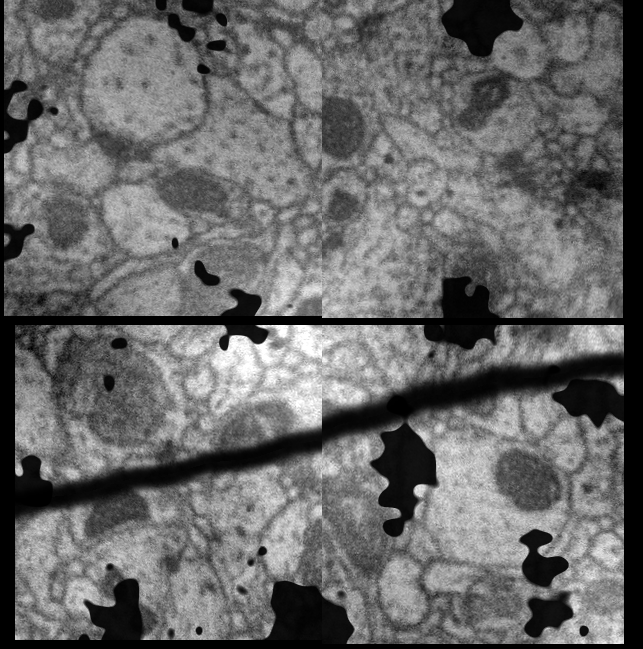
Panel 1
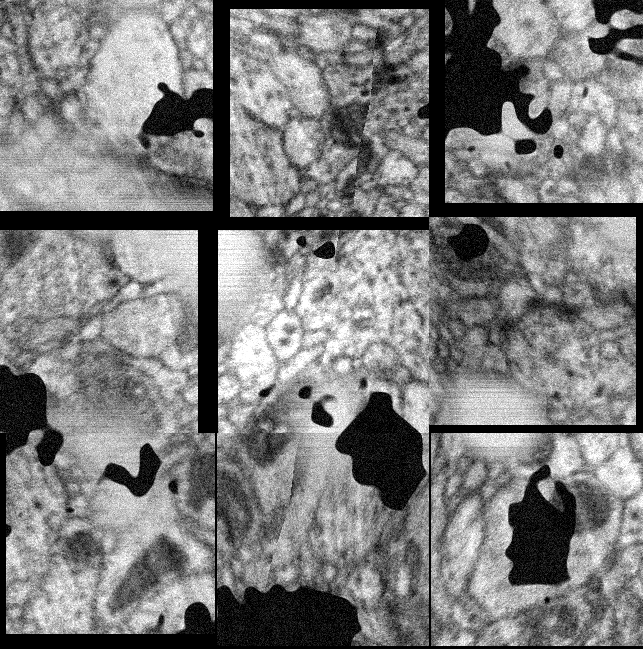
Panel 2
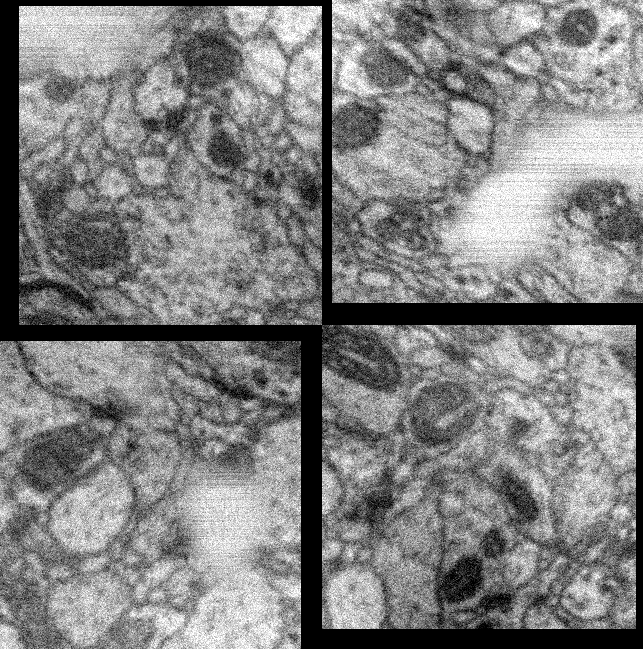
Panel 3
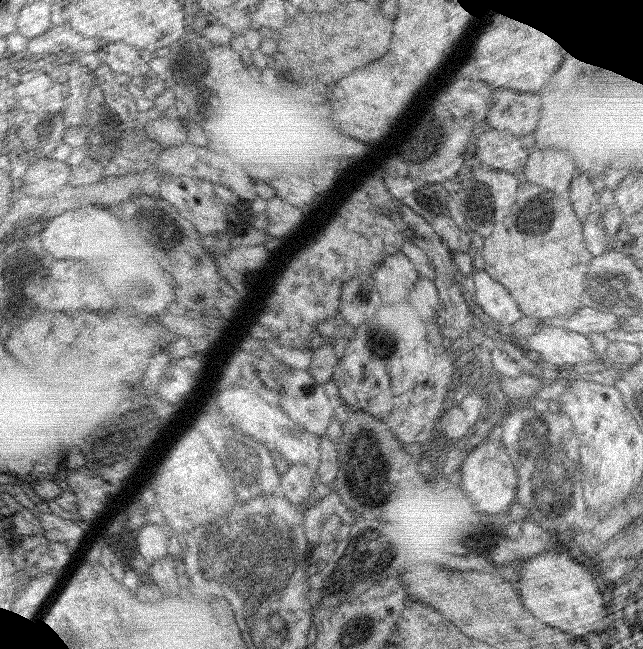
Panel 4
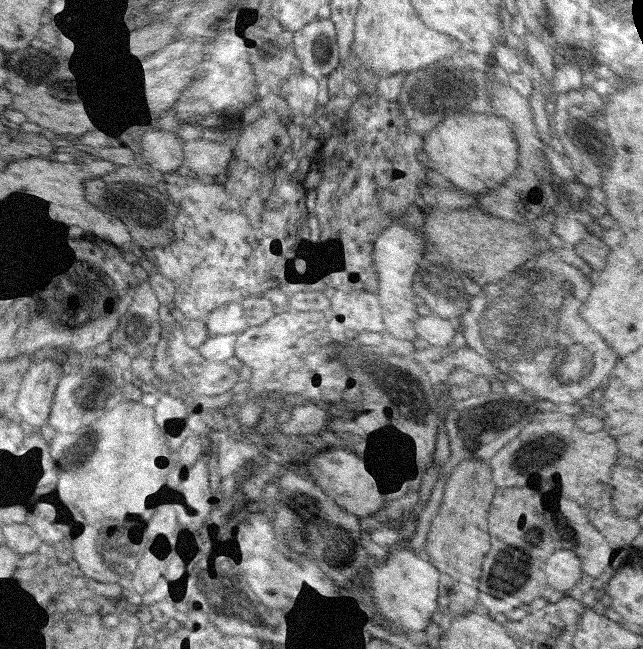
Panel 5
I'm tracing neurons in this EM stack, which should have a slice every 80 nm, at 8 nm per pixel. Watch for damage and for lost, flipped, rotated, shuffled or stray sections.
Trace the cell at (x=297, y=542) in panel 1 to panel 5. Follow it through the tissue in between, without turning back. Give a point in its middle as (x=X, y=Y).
(x=352, y=482)

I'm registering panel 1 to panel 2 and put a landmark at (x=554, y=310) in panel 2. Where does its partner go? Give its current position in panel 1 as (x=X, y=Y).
(x=544, y=330)

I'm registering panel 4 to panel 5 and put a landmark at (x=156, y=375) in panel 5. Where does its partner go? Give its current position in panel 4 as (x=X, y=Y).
(x=457, y=251)

